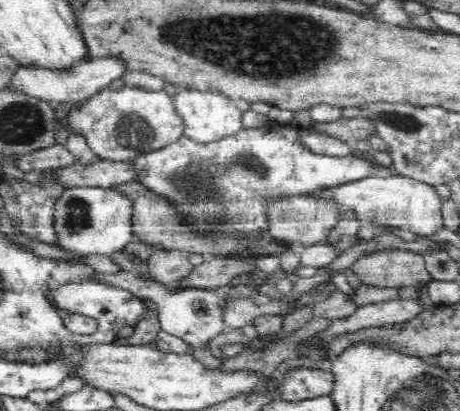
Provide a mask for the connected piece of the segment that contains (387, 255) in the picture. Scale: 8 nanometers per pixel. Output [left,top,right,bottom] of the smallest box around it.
[351,248,431,288]

